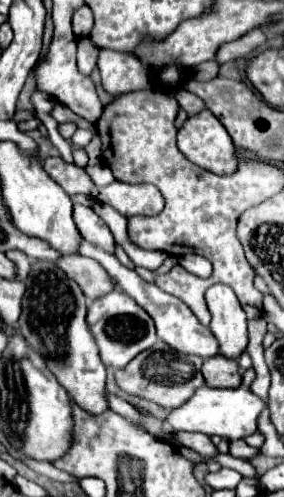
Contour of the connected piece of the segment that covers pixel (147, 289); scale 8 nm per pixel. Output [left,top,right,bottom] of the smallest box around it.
[78,239,218,357]

